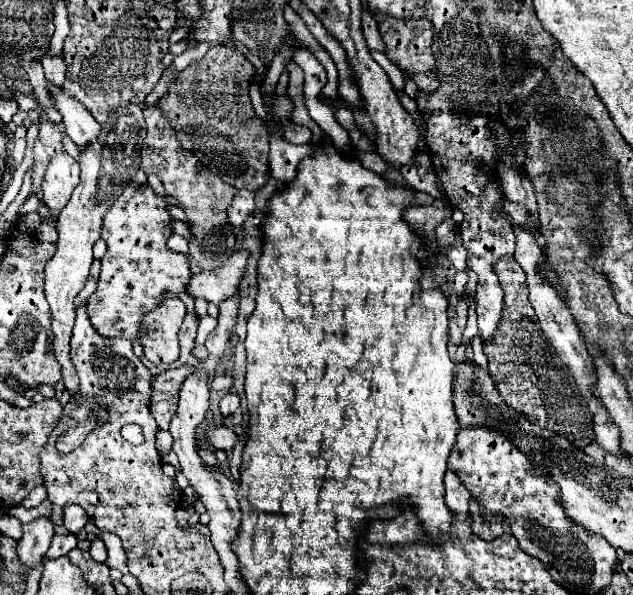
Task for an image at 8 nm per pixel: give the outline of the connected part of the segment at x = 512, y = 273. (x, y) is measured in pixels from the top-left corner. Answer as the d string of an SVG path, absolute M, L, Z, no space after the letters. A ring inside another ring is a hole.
M504 258L494 264L494 270L500 278L502 290L504 290L504 302L506 304L506 314L510 318L520 318L520 316L536 316L534 308L530 306L528 300L528 286L526 286L526 276L522 268L516 264L514 258Z

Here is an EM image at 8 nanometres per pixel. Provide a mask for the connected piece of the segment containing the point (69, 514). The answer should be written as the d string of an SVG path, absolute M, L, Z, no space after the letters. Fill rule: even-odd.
M64 506L64 528L66 528L68 532L78 534L78 532L84 528L86 518L88 518L88 516L84 514L82 506Z

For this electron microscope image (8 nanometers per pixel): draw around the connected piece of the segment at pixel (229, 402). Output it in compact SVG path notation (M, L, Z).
M226 394L222 400L220 400L220 414L226 418L230 414L234 414L236 410L240 408L240 398L238 394Z

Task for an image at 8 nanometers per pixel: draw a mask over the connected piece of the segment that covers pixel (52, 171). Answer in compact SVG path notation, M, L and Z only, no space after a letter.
M66 152L56 154L50 160L42 182L42 194L44 194L42 198L46 206L54 212L60 212L66 206L72 190L78 186L78 178L80 178L78 162Z

